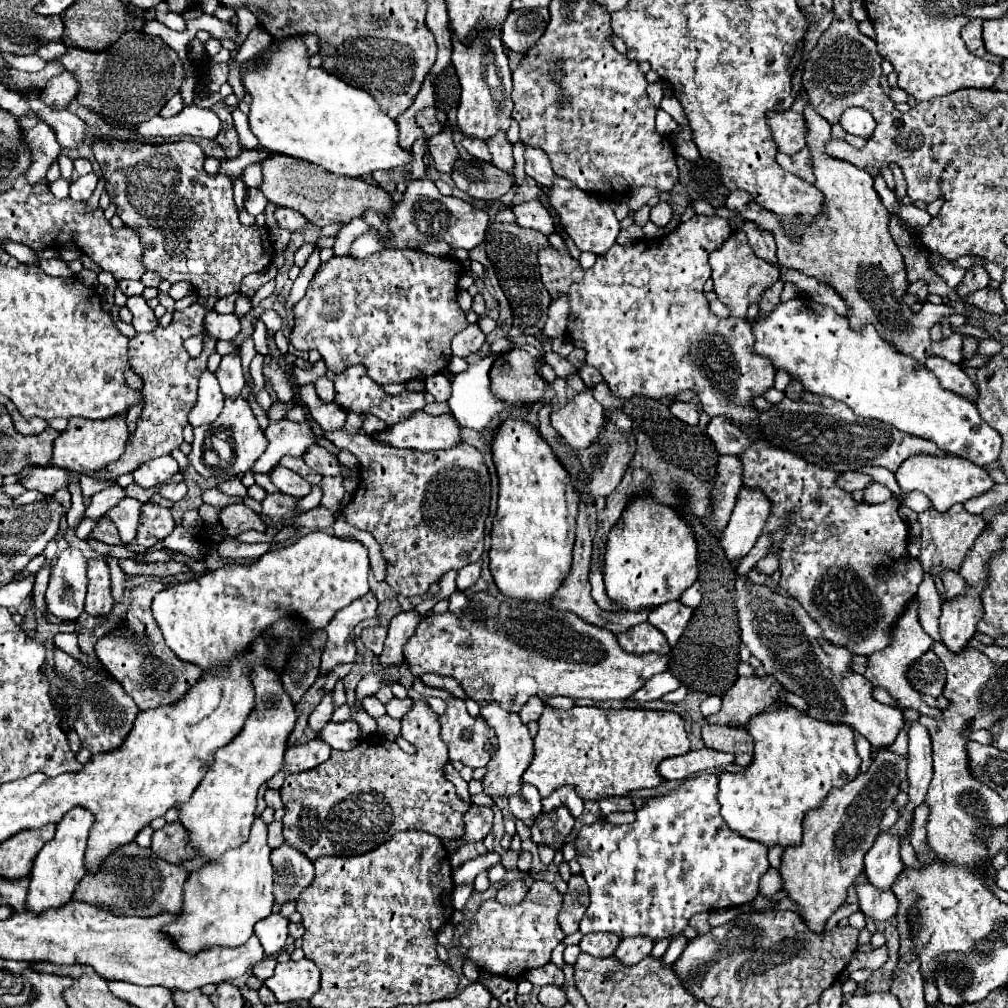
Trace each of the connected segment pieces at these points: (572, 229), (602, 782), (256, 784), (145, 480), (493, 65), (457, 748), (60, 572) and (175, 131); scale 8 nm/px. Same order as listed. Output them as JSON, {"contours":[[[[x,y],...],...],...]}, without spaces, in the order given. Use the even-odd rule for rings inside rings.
{"contours":[[[[555,176],[549,188],[549,204],[555,208],[561,228],[573,238],[579,250],[589,250],[593,254],[605,254],[615,244],[615,238],[619,234],[619,222],[609,202],[597,198],[595,194],[587,194],[579,190],[573,182],[569,182],[563,176]]],[[[545,706],[539,718],[539,732],[533,742],[533,760],[523,774],[525,784],[533,784],[541,798],[547,798],[553,790],[561,786],[575,786],[583,800],[601,800],[607,796],[627,796],[633,790],[657,788],[665,778],[659,778],[659,764],[665,758],[687,754],[689,740],[683,726],[683,718],[677,712],[653,712],[653,710],[603,710],[603,708],[583,708],[575,706],[571,710],[557,710]]],[[[251,664],[249,678],[255,688],[255,706],[247,716],[243,730],[227,746],[215,752],[215,762],[195,788],[191,800],[177,806],[181,812],[179,820],[191,832],[191,842],[197,844],[199,854],[209,856],[211,860],[221,858],[225,850],[239,848],[247,842],[257,792],[283,768],[287,740],[297,720],[295,704],[283,690],[279,674],[269,664]]],[[[159,456],[151,462],[145,462],[139,470],[135,470],[133,480],[141,488],[151,488],[151,486],[169,482],[171,476],[177,474],[177,472],[179,472],[179,466],[173,460],[173,456]]],[[[485,32],[477,36],[471,44],[459,42],[459,38],[453,36],[453,56],[451,62],[455,66],[455,72],[459,76],[461,84],[461,100],[457,108],[457,130],[465,138],[477,138],[487,142],[497,132],[505,132],[511,124],[511,70],[507,62],[507,52],[495,32]],[[487,70],[493,70],[493,84],[487,82],[485,74]]],[[[453,698],[447,712],[439,718],[443,740],[449,746],[449,760],[463,762],[471,768],[487,766],[489,756],[485,744],[495,736],[483,718],[471,718],[465,702]]],[[[67,548],[53,566],[47,586],[47,608],[53,616],[75,622],[83,612],[87,592],[87,560],[77,548]]],[[[195,104],[187,106],[171,118],[155,116],[137,126],[141,136],[193,136],[213,140],[223,128],[223,122],[211,110],[199,108]]]]}

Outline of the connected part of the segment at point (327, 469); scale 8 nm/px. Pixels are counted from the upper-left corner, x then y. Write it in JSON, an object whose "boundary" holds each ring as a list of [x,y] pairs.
{"boundary":[[[311,446],[307,448],[307,454],[303,454],[303,460],[309,468],[313,468],[315,472],[323,474],[323,476],[335,476],[339,474],[339,462],[337,456],[333,456],[331,452],[327,452],[321,446]]]}

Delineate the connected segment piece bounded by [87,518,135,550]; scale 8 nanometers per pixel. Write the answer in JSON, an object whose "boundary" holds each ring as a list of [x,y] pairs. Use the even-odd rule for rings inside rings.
{"boundary":[[[99,518],[97,524],[95,524],[95,528],[91,530],[91,534],[89,534],[87,538],[99,540],[99,542],[105,542],[105,544],[113,544],[113,546],[127,546],[127,548],[135,550],[135,542],[125,544],[125,542],[119,538],[117,526],[115,526],[109,518]]]}

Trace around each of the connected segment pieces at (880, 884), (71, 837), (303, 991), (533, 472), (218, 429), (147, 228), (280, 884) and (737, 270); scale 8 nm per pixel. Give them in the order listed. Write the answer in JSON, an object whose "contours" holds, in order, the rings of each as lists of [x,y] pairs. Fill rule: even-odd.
{"contours":[[[[889,832],[881,834],[875,840],[873,848],[865,854],[865,876],[869,884],[879,890],[891,890],[903,868],[905,866],[899,856],[899,842],[895,842]]],[[[81,806],[71,808],[71,812],[65,814],[65,818],[57,824],[57,832],[51,842],[47,842],[41,852],[35,858],[33,870],[29,874],[29,892],[25,898],[27,912],[43,914],[49,908],[61,908],[71,898],[79,884],[79,880],[85,876],[83,870],[83,854],[87,848],[87,834],[95,822],[95,816],[89,810],[83,810]]],[[[289,960],[285,964],[277,964],[275,974],[265,980],[265,986],[275,994],[277,1002],[309,1000],[319,990],[319,978],[319,968],[311,960]]],[[[503,420],[491,442],[491,454],[499,476],[499,500],[491,530],[489,570],[505,596],[549,602],[571,568],[579,496],[551,446],[525,420]]],[[[229,398],[225,400],[225,408],[223,412],[219,414],[217,422],[213,426],[199,426],[195,428],[195,438],[193,438],[193,444],[191,444],[191,454],[187,456],[191,466],[203,476],[203,478],[225,478],[225,476],[237,476],[237,474],[243,474],[251,468],[251,462],[255,462],[255,458],[259,458],[259,454],[263,454],[263,450],[267,448],[267,438],[263,438],[263,432],[259,430],[259,424],[257,424],[257,418],[253,416],[251,412],[251,406],[247,400],[243,398],[237,398],[235,402],[231,402]],[[213,440],[221,440],[223,444],[227,442],[229,450],[223,448],[217,448],[221,452],[215,450],[215,444]]],[[[97,140],[93,142],[93,156],[95,160],[99,162],[101,166],[101,178],[105,180],[105,190],[111,198],[111,202],[117,206],[115,214],[123,220],[125,226],[131,226],[137,234],[139,234],[139,240],[141,240],[141,246],[143,246],[143,264],[147,270],[155,270],[159,272],[165,280],[169,280],[171,284],[175,282],[189,282],[193,284],[193,288],[197,290],[199,296],[229,296],[233,292],[239,292],[239,282],[247,276],[247,274],[253,274],[253,272],[261,272],[263,268],[267,268],[273,260],[273,242],[271,242],[271,236],[269,236],[269,230],[267,228],[255,228],[255,226],[243,226],[237,218],[237,206],[233,202],[233,186],[231,186],[231,180],[223,174],[217,174],[217,176],[211,176],[205,172],[203,168],[203,162],[205,162],[205,154],[201,150],[199,144],[195,142],[163,142],[163,144],[147,144],[147,142],[137,142],[137,140]]],[[[281,844],[271,854],[271,864],[275,870],[273,886],[275,886],[275,902],[295,902],[299,894],[311,886],[313,882],[313,864],[293,850],[287,844]]],[[[733,232],[729,236],[731,240],[727,240],[719,250],[715,250],[709,256],[709,264],[713,268],[713,282],[715,282],[715,294],[717,298],[727,304],[731,308],[733,316],[741,316],[745,318],[747,308],[755,302],[761,302],[763,292],[775,284],[779,280],[779,270],[769,266],[767,262],[763,262],[761,258],[755,256],[753,248],[747,242],[747,236],[743,232]]]]}

